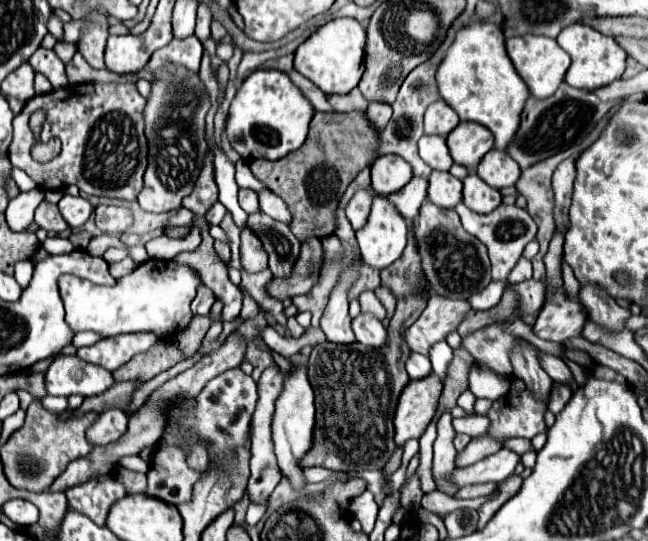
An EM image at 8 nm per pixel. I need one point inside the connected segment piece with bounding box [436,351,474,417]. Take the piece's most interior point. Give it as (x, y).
(456, 381)

